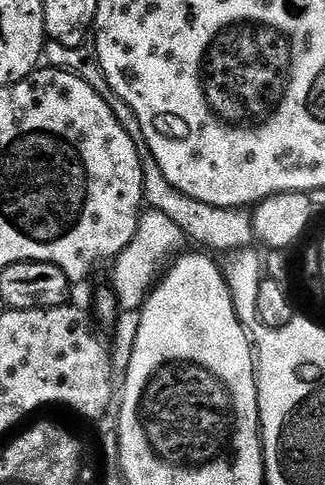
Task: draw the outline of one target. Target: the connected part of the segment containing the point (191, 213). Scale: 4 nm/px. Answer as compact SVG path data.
M89 41L81 47L68 47L67 45L46 42L43 59L50 67L78 75L80 79L87 81L87 85L91 85L91 89L95 89L95 93L99 93L99 97L103 97L103 101L107 101L107 109L111 109L111 113L115 113L115 121L119 121L119 125L123 125L127 137L131 137L131 141L135 141L137 146L139 161L143 165L145 203L150 208L159 210L164 216L171 218L189 243L202 243L205 247L214 247L217 251L226 250L225 252L228 252L230 250L229 239L225 236L226 208L212 207L203 201L195 201L195 197L187 197L187 193L175 189L175 185L171 185L171 181L167 181L167 177L163 177L163 169L159 169L159 161L155 161L155 157L149 152L148 145L145 144L143 129L139 125L139 117L135 117L135 113L129 108L127 101L123 101L123 97L119 97L119 93L115 93L115 89L111 89L111 85L107 85L107 77L102 73L101 66L97 64L96 46Z

